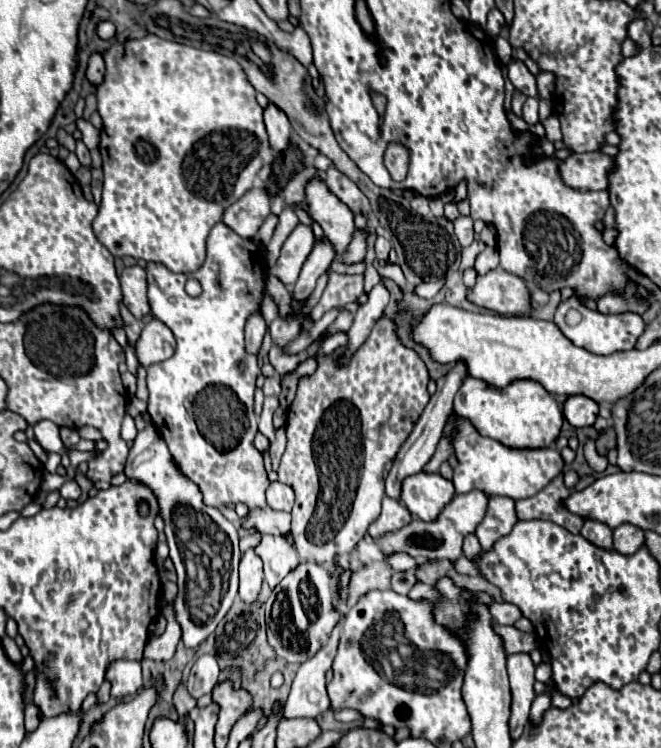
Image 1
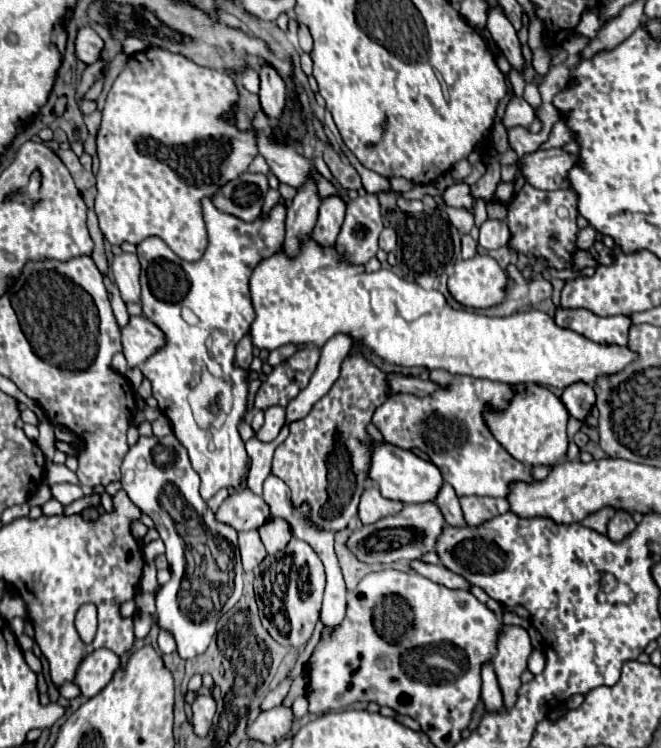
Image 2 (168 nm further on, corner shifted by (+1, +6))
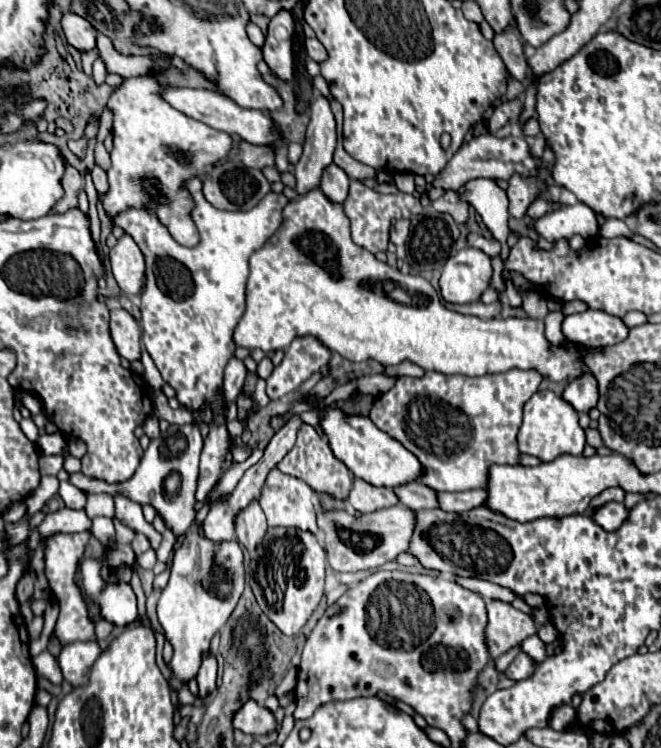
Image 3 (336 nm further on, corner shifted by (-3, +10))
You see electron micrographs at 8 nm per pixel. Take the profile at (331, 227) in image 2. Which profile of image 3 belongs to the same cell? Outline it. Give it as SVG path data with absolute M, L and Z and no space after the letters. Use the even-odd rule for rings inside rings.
M329 164L321 176L321 186L319 186L327 196L333 196L333 200L343 202L347 192L349 192L349 178L343 168L337 164Z

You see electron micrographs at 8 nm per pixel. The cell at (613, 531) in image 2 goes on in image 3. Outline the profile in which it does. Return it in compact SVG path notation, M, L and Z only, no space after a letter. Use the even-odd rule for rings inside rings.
M609 502L609 504L603 504L601 508L597 508L595 512L589 514L601 528L613 532L617 530L623 522L625 522L625 516L627 516L627 508L619 502Z

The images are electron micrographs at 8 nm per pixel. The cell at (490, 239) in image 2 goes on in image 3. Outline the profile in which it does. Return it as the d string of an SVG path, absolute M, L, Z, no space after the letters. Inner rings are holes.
M579 202L575 206L565 206L549 212L547 216L535 222L535 230L547 240L571 238L573 234L591 238L599 232L599 224L595 212Z

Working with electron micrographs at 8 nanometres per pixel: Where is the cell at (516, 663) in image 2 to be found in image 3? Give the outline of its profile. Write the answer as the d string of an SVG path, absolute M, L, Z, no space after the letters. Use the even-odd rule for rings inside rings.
M501 600L487 602L487 616L489 620L485 626L485 644L491 658L499 658L515 644L521 644L525 636L537 632L535 622L527 614Z

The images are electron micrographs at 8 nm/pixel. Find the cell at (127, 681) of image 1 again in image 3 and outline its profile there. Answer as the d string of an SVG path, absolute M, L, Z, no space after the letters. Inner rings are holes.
M95 642L63 644L59 652L59 668L63 672L63 678L71 686L81 684L81 680L85 680L85 672L89 672L89 664L93 664L99 654L101 648Z

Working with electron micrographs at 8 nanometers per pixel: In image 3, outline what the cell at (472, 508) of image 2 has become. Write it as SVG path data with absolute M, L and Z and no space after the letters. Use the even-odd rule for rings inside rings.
M467 490L467 492L437 492L439 508L447 512L467 512L469 508L481 506L485 500L485 490Z

